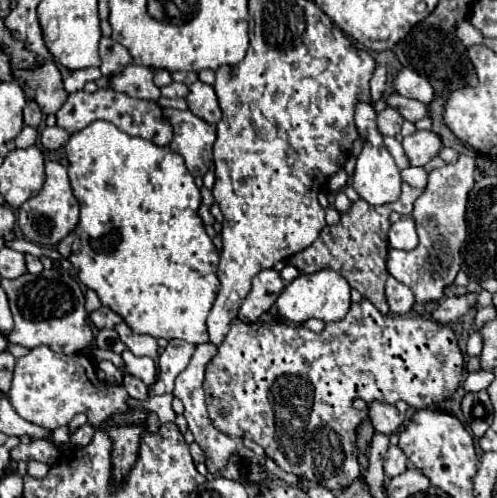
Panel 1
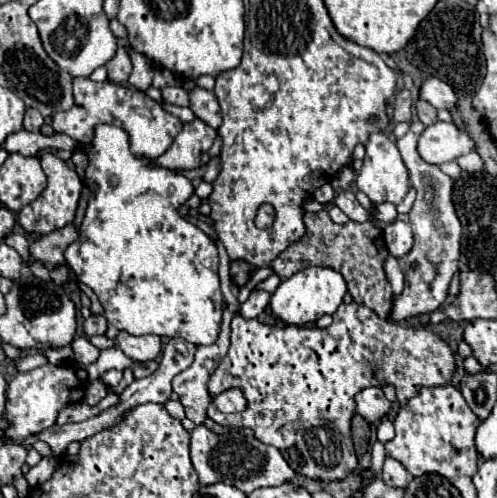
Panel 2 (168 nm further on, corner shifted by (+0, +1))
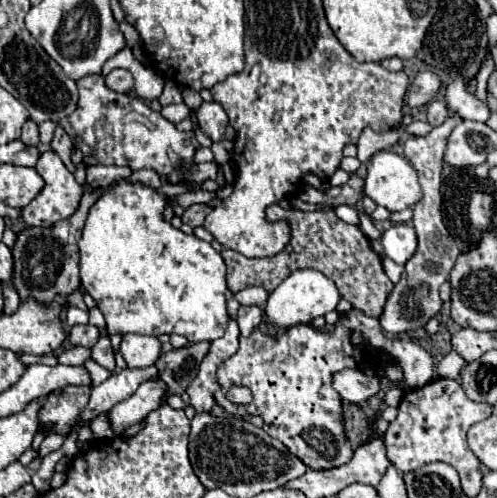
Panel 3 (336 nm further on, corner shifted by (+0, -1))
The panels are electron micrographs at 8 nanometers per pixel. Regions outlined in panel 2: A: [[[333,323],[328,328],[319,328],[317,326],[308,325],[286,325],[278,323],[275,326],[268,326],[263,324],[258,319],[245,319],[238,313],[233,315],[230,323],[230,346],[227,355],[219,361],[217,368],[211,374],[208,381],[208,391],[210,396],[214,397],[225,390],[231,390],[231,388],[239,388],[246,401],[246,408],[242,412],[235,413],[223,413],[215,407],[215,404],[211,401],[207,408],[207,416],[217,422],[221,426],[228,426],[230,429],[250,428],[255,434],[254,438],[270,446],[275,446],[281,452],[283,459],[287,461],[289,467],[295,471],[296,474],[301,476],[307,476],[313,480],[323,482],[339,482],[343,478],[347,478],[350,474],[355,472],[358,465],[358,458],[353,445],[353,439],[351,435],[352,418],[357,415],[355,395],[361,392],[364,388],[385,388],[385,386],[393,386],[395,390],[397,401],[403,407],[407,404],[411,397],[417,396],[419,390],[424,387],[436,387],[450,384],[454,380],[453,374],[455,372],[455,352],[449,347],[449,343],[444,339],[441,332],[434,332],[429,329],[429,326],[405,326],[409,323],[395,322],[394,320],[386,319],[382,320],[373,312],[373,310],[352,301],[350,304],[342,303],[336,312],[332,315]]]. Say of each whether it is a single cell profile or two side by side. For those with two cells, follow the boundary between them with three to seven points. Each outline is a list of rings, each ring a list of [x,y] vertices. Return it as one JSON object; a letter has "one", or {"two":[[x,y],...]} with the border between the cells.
{"A":"one"}

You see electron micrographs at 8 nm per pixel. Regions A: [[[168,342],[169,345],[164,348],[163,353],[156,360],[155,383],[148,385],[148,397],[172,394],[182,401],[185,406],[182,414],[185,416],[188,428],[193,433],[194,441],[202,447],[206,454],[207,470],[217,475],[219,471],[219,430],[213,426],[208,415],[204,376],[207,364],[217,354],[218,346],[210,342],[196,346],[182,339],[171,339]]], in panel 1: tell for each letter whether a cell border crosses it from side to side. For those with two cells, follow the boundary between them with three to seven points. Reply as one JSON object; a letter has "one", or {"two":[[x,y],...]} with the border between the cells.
{"A":{"two":[[196,346],[188,365],[174,379],[172,393]]}}

